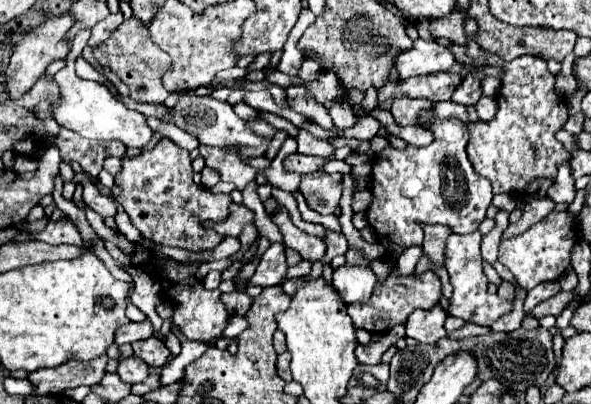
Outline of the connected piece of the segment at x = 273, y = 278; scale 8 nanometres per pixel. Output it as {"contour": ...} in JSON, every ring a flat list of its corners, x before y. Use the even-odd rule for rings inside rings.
{"contour":[[272,242,258,264,256,274,250,278,250,286,252,284,260,284,262,288,276,286,278,282,284,280,286,268,288,268,288,264,286,264,286,256,284,256,284,246,280,242]]}

